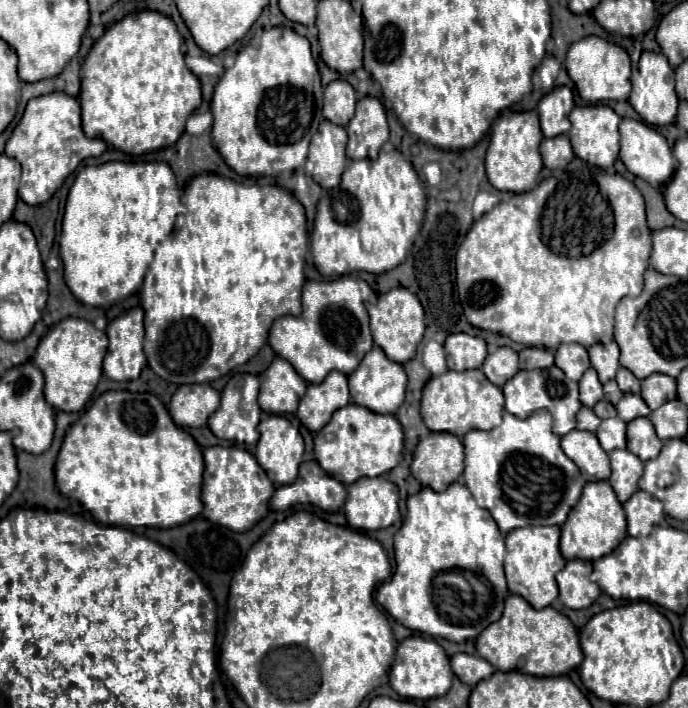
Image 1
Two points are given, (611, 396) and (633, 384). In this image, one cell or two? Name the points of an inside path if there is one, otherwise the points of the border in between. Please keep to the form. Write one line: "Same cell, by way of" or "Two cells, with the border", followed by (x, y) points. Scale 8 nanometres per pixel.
Two cells, with the border (615, 379), (616, 383), (619, 385), (619, 390), (621, 392), (624, 392), (624, 394)

